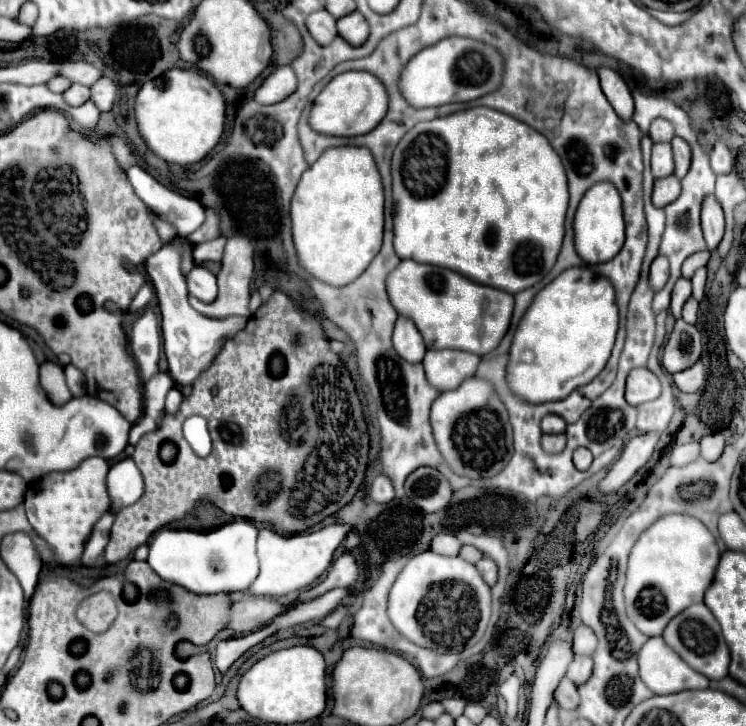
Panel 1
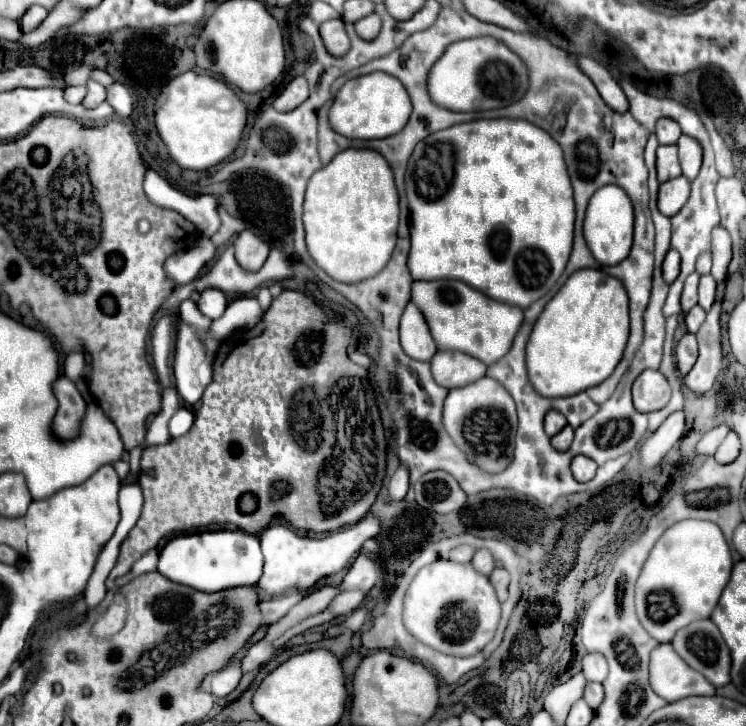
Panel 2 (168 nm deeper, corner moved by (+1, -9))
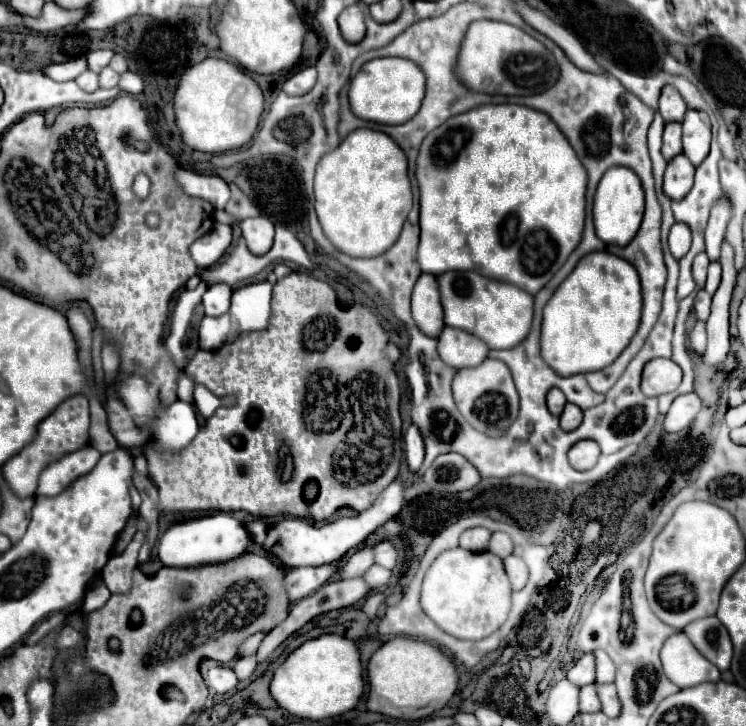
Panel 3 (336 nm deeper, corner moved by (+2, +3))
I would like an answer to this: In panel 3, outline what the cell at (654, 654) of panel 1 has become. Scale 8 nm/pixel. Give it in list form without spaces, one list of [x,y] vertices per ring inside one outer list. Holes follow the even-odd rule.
[[[684,632],[674,634],[664,642],[660,658],[664,674],[680,688],[720,680],[720,670],[712,666],[712,662],[704,660],[700,652],[696,652],[694,644],[688,640],[688,636],[684,636]]]

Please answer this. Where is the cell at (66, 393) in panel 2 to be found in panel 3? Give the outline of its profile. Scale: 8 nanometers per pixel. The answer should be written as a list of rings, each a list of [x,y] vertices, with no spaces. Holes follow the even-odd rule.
[[[76,394],[68,400],[64,400],[46,420],[40,422],[38,426],[38,434],[32,440],[32,444],[28,444],[20,454],[16,454],[14,458],[10,458],[4,466],[2,466],[2,474],[8,482],[8,486],[12,488],[12,492],[20,498],[26,496],[34,496],[36,486],[38,486],[38,476],[40,472],[60,460],[62,456],[76,452],[84,446],[88,446],[90,436],[88,436],[88,428],[90,428],[90,410],[88,410],[88,400],[82,394]]]

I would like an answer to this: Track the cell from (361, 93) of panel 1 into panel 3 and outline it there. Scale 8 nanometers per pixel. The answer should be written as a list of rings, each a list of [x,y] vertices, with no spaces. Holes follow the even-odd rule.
[[[376,58],[362,66],[362,70],[350,82],[350,106],[352,112],[378,124],[404,124],[418,110],[424,100],[424,72],[412,60],[404,58]]]

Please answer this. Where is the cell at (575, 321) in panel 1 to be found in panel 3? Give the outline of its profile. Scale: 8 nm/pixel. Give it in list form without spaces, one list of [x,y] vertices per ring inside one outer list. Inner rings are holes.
[[[606,250],[586,254],[544,306],[542,356],[562,376],[610,366],[638,332],[642,288],[636,268]]]

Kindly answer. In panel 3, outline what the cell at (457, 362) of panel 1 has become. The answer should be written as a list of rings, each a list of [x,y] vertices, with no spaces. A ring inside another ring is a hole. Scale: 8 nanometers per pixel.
[[[444,328],[444,332],[438,338],[438,354],[440,358],[452,366],[452,368],[470,368],[484,362],[488,356],[488,346],[478,338],[470,336],[470,332],[456,330],[456,328]]]

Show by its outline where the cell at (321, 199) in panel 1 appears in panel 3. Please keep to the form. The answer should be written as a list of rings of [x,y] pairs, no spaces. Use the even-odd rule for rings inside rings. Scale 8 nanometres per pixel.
[[[358,128],[350,132],[340,142],[338,148],[328,152],[318,162],[314,178],[314,194],[316,194],[316,212],[320,224],[338,250],[354,258],[380,256],[394,244],[396,236],[400,236],[404,220],[412,210],[412,184],[408,178],[408,158],[404,156],[404,150],[388,134],[368,128]]]

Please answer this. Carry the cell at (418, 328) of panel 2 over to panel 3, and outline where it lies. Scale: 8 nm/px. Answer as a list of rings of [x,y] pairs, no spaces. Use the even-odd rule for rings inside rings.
[[[422,274],[418,278],[412,294],[412,316],[426,336],[430,338],[440,336],[444,328],[444,310],[440,304],[440,290],[436,276]]]

